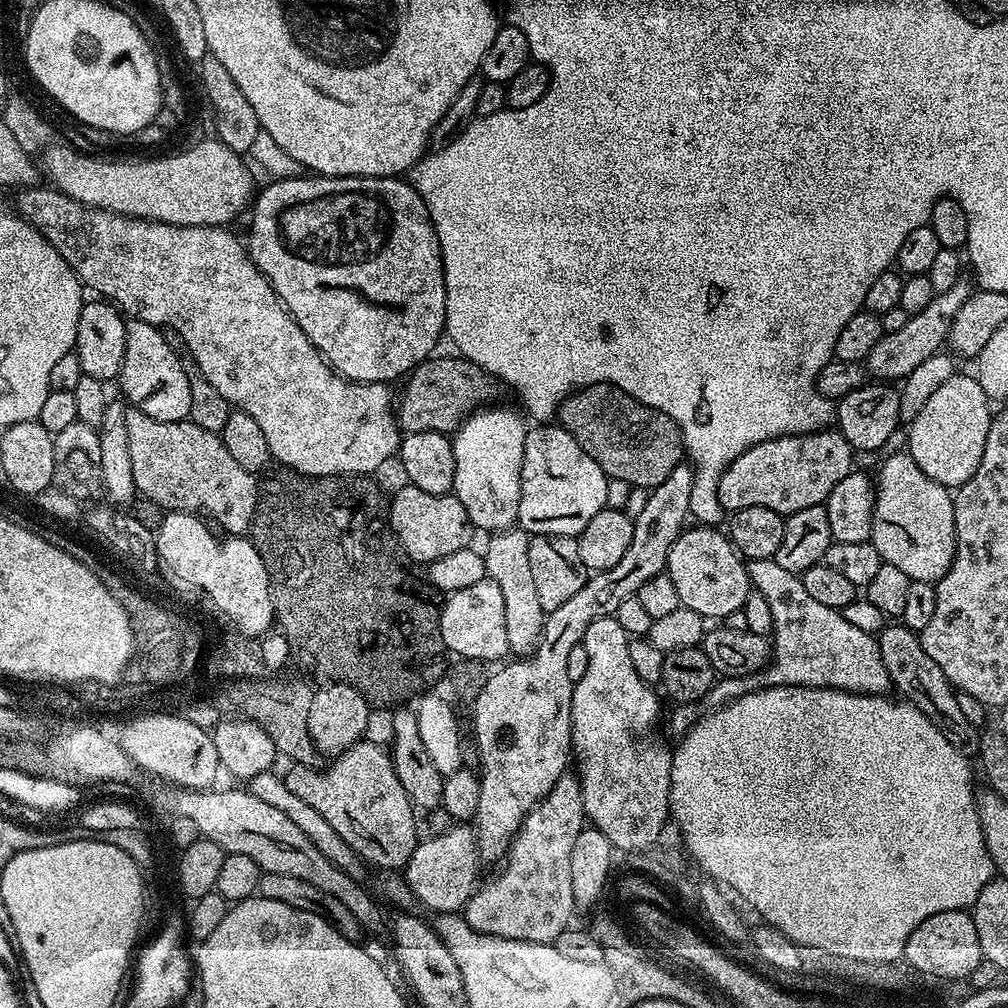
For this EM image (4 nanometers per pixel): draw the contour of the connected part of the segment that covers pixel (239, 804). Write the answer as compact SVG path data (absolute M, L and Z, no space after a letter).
M177 787L172 792L164 792L160 796L160 804L172 816L190 818L198 826L201 837L214 841L225 853L246 854L257 864L261 872L270 874L286 874L289 878L302 878L302 882L310 882L318 886L318 890L326 890L326 894L334 894L354 918L358 918L361 929L376 934L380 928L380 908L376 900L363 887L361 881L350 878L282 810L274 810L266 802L254 798L247 790L240 792L236 788L228 788L225 792L215 790L193 790L186 787Z

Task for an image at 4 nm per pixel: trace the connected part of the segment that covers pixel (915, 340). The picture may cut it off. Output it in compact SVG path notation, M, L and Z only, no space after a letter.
M961 278L956 285L951 286L950 290L933 296L930 306L926 306L926 310L911 313L906 326L902 326L902 330L885 332L884 337L878 342L878 346L874 346L874 350L870 350L866 361L867 375L880 382L900 382L904 377L910 375L920 363L926 362L926 358L941 351L945 347L948 331L958 310L962 310L962 302L966 302L970 295L970 287L968 288L966 280Z

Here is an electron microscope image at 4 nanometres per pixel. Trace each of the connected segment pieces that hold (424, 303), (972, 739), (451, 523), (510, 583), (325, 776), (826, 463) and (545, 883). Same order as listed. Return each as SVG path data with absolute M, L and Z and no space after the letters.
M301 174L285 180L273 179L264 189L257 191L251 205L252 229L246 235L248 255L258 266L258 270L271 283L278 298L290 310L290 314L302 326L306 338L328 361L330 367L348 380L357 384L388 384L407 377L416 365L429 359L437 351L436 343L445 335L446 282L444 263L440 253L438 234L432 225L426 202L418 194L416 187L400 176L321 176Z
M892 622L880 629L878 639L889 685L893 689L897 688L904 695L901 697L907 703L922 710L922 714L926 714L926 718L930 718L930 722L934 722L934 726L938 726L938 730L946 734L946 742L953 744L959 752L971 753L971 748L973 751L979 745L980 732L962 715L962 710L958 706L956 689L946 678L946 674L942 674L934 658L930 658L930 654L922 650L919 635L905 628L903 623Z
M405 483L403 487L390 496L388 522L392 525L396 541L417 565L433 564L445 554L454 554L454 550L462 550L473 543L474 529L466 514L466 506L462 506L454 494L426 494L426 490L418 490L410 483Z
M519 526L493 532L487 537L488 545L482 548L487 579L492 580L502 593L502 606L506 606L506 642L513 657L529 656L542 638L546 614L538 602L538 589L534 587L534 574L530 570L529 533Z
M363 738L331 762L333 764L329 768L296 764L283 775L286 786L290 786L291 792L298 794L302 802L314 806L314 810L318 810L318 814L322 814L322 818L326 818L326 822L342 834L361 860L369 865L388 868L384 870L403 869L418 843L418 812L406 790L402 790L402 782L392 765L389 749Z
M839 430L807 432L801 436L779 436L750 446L720 476L718 502L731 514L746 506L766 506L781 514L824 504L830 490L854 470L854 449Z
M575 775L565 776L552 787L550 794L536 804L516 831L516 836L508 845L504 869L493 880L479 885L462 909L464 921L474 932L487 936L497 936L503 940L521 940L535 944L555 944L558 934L569 927L574 911L570 880L570 850L580 831L586 827L586 817L582 806L580 781Z

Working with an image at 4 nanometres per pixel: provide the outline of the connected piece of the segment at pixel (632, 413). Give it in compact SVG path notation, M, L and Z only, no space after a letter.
M591 384L575 389L560 403L558 423L574 438L574 442L578 442L578 446L582 446L582 450L586 450L586 454L590 454L590 458L594 458L594 462L598 462L598 466L602 466L609 481L621 480L629 489L656 488L670 478L670 470L678 467L686 456L680 427L671 416L662 414L660 408L646 406L643 400L630 398L630 394L612 384Z

